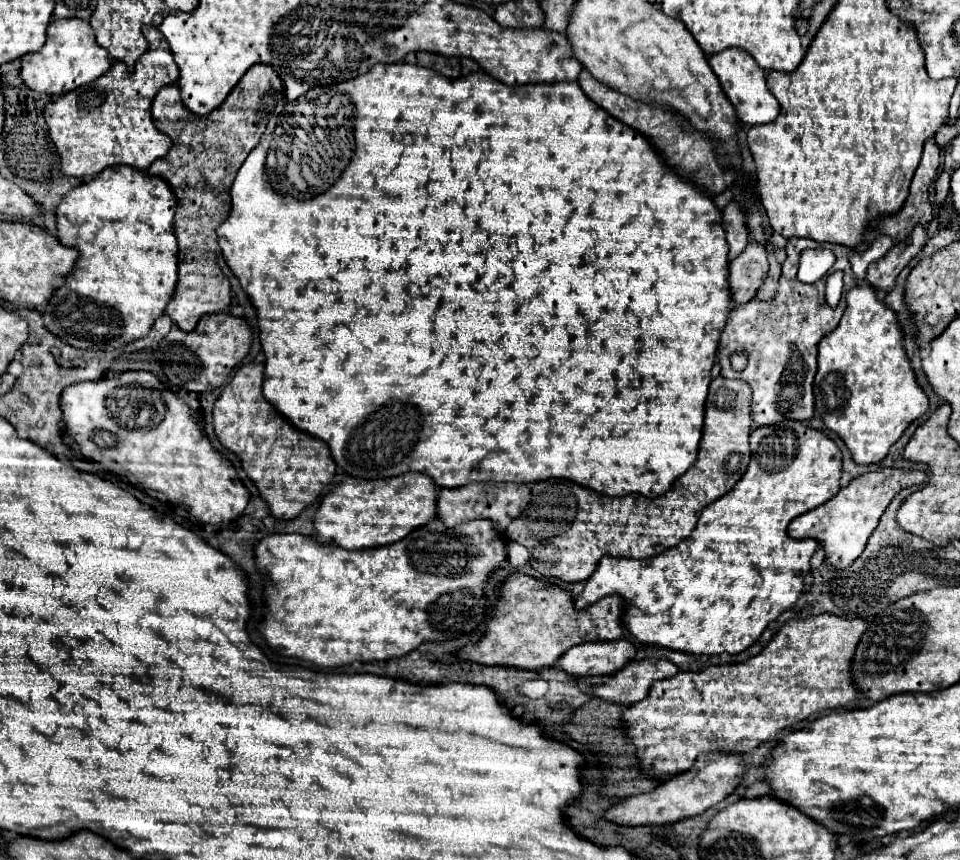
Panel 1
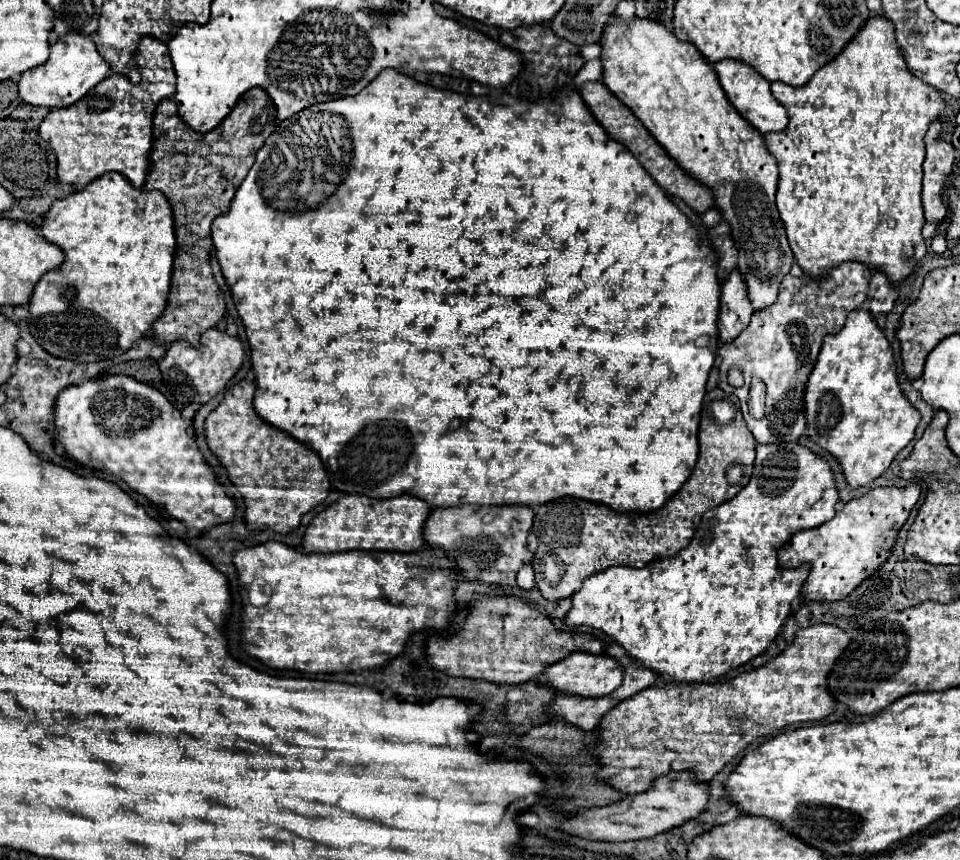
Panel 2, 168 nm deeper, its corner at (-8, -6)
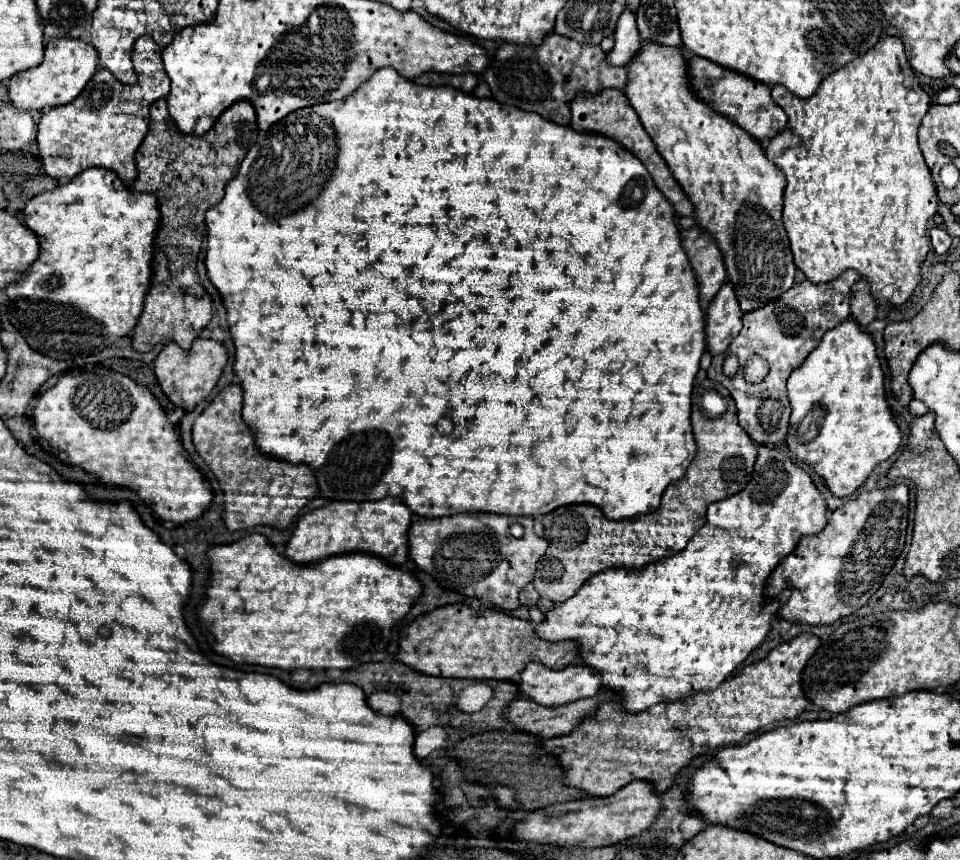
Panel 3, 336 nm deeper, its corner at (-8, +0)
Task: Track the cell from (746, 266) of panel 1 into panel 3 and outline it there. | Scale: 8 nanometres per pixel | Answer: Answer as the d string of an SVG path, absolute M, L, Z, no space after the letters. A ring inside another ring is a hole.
M725 283L707 311L707 351L711 355L723 353L733 337L741 331L741 309L731 283Z

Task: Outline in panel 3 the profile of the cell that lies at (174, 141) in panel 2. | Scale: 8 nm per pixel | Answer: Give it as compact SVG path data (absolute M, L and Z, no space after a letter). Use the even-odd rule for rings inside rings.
M165 99L151 105L149 133L135 155L139 177L131 191L143 191L157 197L159 229L153 243L151 285L145 295L143 313L135 325L131 347L135 351L149 351L149 345L161 341L175 341L183 349L191 349L197 335L207 327L213 303L199 283L195 261L205 237L205 211L223 199L225 185L235 177L239 163L257 139L257 115L247 101L231 105L201 137L177 133L169 117Z

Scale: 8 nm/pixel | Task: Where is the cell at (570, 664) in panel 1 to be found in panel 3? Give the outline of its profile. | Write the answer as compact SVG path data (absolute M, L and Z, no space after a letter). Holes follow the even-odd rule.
M529 663L521 671L521 675L517 679L517 687L519 687L521 697L525 697L525 699L531 699L545 707L557 707L557 705L565 705L565 703L571 703L577 699L595 697L601 689L601 675L587 665L569 665L561 671L553 671L553 669L547 669L545 665Z

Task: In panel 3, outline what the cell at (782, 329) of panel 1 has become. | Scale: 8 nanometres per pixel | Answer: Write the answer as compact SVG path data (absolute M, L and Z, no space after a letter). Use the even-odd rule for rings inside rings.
M849 269L841 277L837 277L837 281L829 281L821 285L803 281L801 285L793 285L789 291L785 291L785 295L781 295L779 301L767 303L761 309L745 313L743 329L733 339L729 349L713 357L707 375L709 379L719 381L729 389L737 405L739 425L749 433L749 437L757 445L777 445L787 435L789 415L791 415L791 405L787 401L787 389L785 389L787 377L791 375L793 369L797 369L807 359L807 355L819 345L819 341L829 329L837 327L841 321L849 317L849 289L857 279L859 273ZM727 355L735 355L739 359L739 371L733 377L727 377L723 373L723 361L727 359ZM751 355L761 355L769 363L767 377L757 385L747 383L741 373L743 363Z

